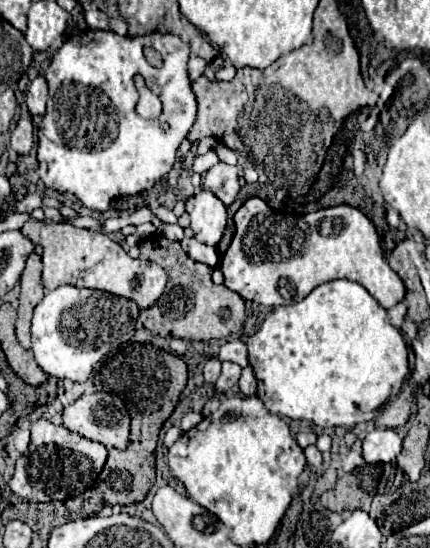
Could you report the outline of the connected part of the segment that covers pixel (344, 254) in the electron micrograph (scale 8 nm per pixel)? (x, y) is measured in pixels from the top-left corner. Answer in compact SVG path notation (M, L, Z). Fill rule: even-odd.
M250 198L234 214L234 224L236 234L220 270L224 284L244 300L264 306L296 304L316 286L336 278L362 284L386 310L404 298L404 282L384 260L374 224L348 204L294 216L272 210L260 198Z

